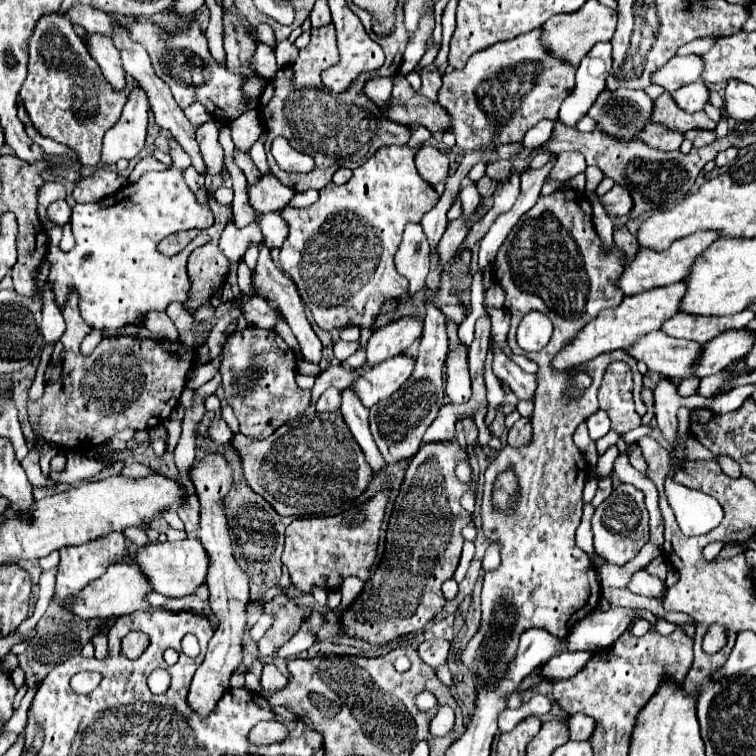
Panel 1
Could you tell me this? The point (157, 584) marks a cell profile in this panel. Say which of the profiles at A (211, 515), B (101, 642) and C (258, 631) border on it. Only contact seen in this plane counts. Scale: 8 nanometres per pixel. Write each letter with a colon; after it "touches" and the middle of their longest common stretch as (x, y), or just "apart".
A: touches (207, 556)
B: apart
C: apart

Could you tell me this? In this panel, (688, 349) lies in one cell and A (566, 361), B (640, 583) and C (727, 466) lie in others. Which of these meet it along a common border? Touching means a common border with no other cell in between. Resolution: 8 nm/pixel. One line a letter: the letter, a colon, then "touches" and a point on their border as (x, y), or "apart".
A: touches (641, 336)
B: apart
C: apart

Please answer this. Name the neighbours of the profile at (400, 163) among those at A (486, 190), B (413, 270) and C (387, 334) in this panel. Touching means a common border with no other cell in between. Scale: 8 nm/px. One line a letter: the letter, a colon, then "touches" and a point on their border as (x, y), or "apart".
A: apart
B: touches (397, 251)
C: touches (370, 336)

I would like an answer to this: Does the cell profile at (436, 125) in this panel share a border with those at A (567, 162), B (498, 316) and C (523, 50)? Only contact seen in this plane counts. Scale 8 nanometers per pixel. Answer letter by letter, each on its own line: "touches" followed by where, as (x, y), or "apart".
A: apart
B: apart
C: touches (447, 112)

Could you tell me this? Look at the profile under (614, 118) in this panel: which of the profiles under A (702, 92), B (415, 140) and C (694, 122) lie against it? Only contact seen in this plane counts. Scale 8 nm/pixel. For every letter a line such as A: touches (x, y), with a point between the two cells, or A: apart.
A: apart
B: apart
C: touches (651, 112)

